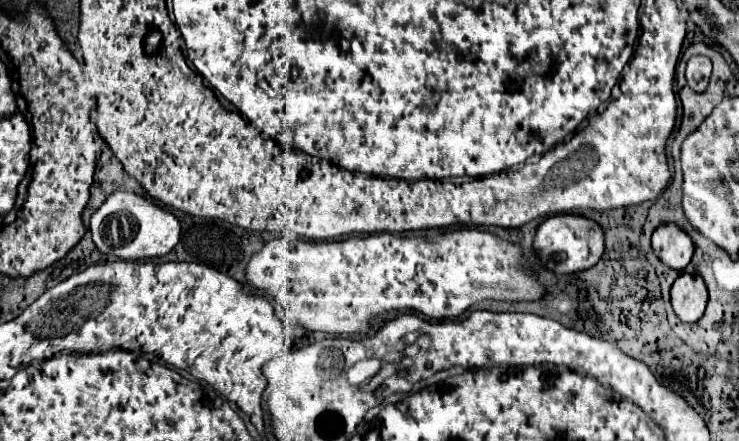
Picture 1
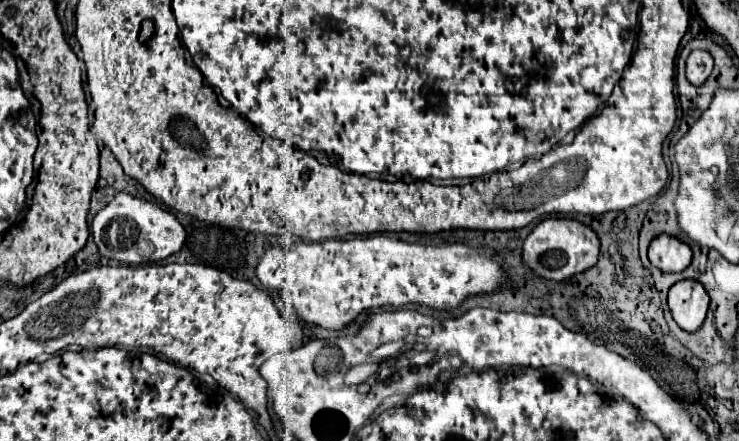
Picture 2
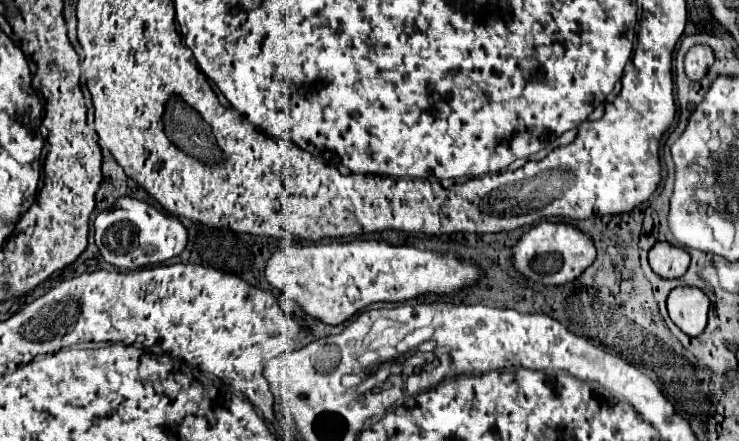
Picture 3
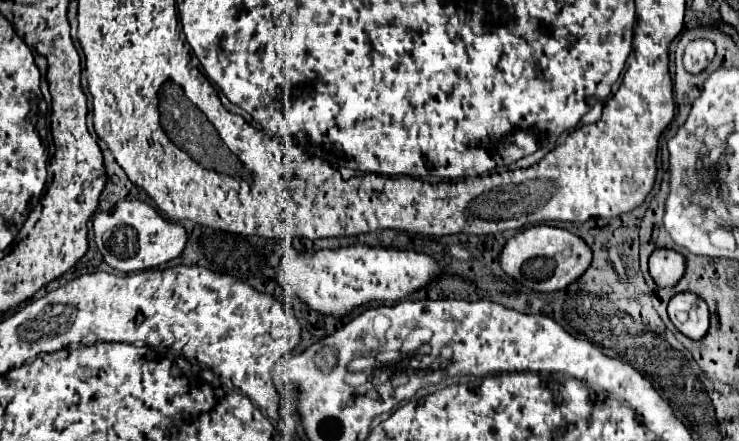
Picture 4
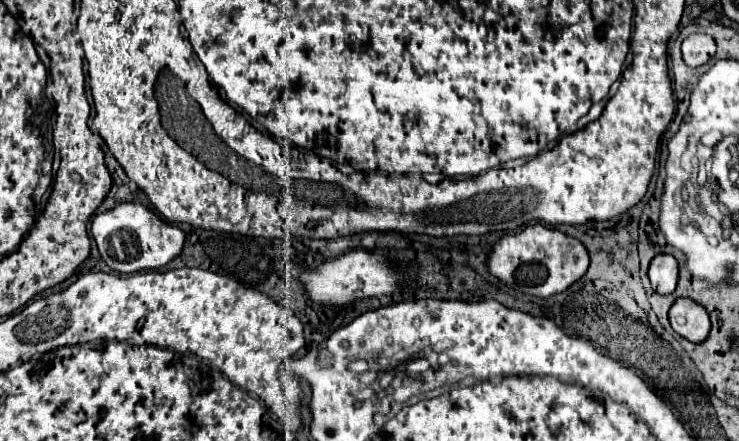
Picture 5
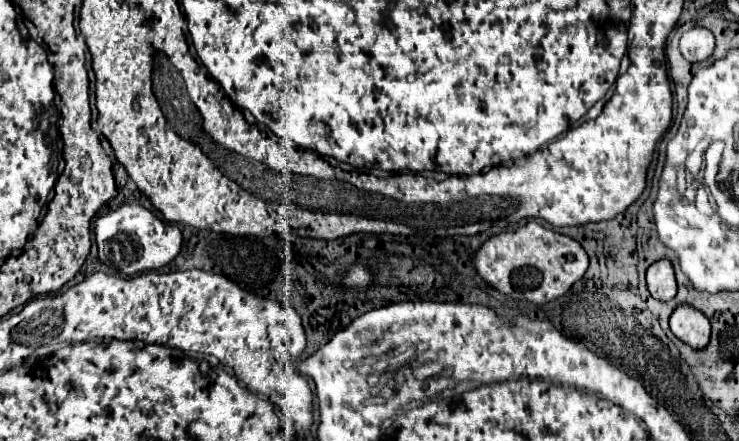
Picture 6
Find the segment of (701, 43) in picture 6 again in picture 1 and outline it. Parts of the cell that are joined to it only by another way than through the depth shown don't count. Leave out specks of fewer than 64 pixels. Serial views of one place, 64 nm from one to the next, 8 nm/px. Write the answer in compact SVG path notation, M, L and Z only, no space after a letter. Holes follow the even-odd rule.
M692 56L686 66L686 80L692 90L704 92L712 74L712 62L708 56Z

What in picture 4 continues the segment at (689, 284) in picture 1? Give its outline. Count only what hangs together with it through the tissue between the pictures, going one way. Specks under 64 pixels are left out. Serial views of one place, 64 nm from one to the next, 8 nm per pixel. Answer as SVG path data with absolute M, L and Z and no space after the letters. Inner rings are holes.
M676 294L668 304L668 316L672 324L688 338L700 340L708 332L708 306L696 294Z

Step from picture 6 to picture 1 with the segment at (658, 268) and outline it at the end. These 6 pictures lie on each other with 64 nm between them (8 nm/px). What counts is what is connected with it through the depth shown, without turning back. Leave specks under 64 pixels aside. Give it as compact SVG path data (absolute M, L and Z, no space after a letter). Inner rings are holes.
M664 224L652 234L652 250L662 264L682 272L692 260L694 244L678 226Z

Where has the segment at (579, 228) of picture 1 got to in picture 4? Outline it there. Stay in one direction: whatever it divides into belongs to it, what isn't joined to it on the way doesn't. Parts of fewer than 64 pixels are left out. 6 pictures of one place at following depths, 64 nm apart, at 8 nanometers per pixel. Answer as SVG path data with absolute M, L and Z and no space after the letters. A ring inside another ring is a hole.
M534 224L510 240L506 240L504 248L498 254L498 264L502 272L514 282L522 284L532 292L556 292L564 286L572 284L592 262L592 252L586 242L568 230L554 228L548 224Z

